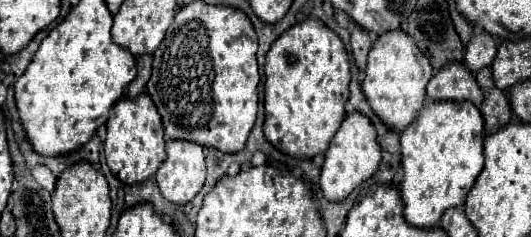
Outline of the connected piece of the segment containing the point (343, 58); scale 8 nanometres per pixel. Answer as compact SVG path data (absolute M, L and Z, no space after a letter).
M320 18L294 24L274 40L264 62L264 136L292 156L314 158L326 152L338 124L346 116L350 60L342 38Z

